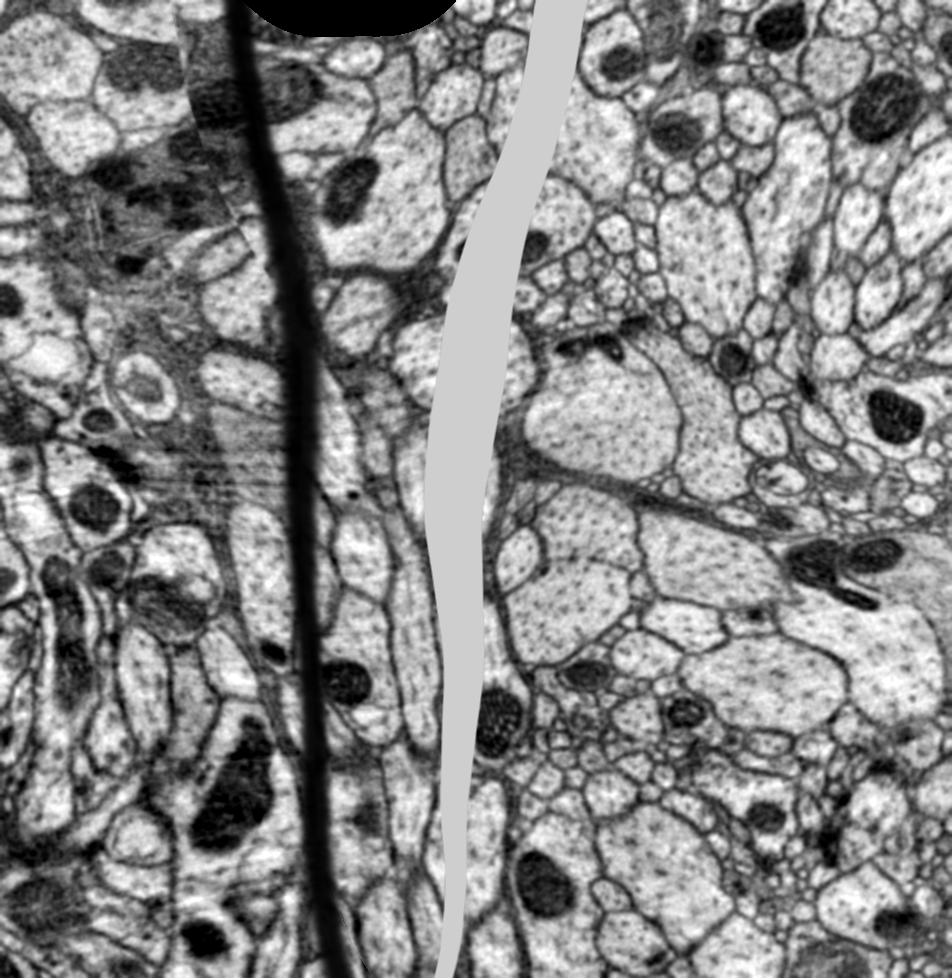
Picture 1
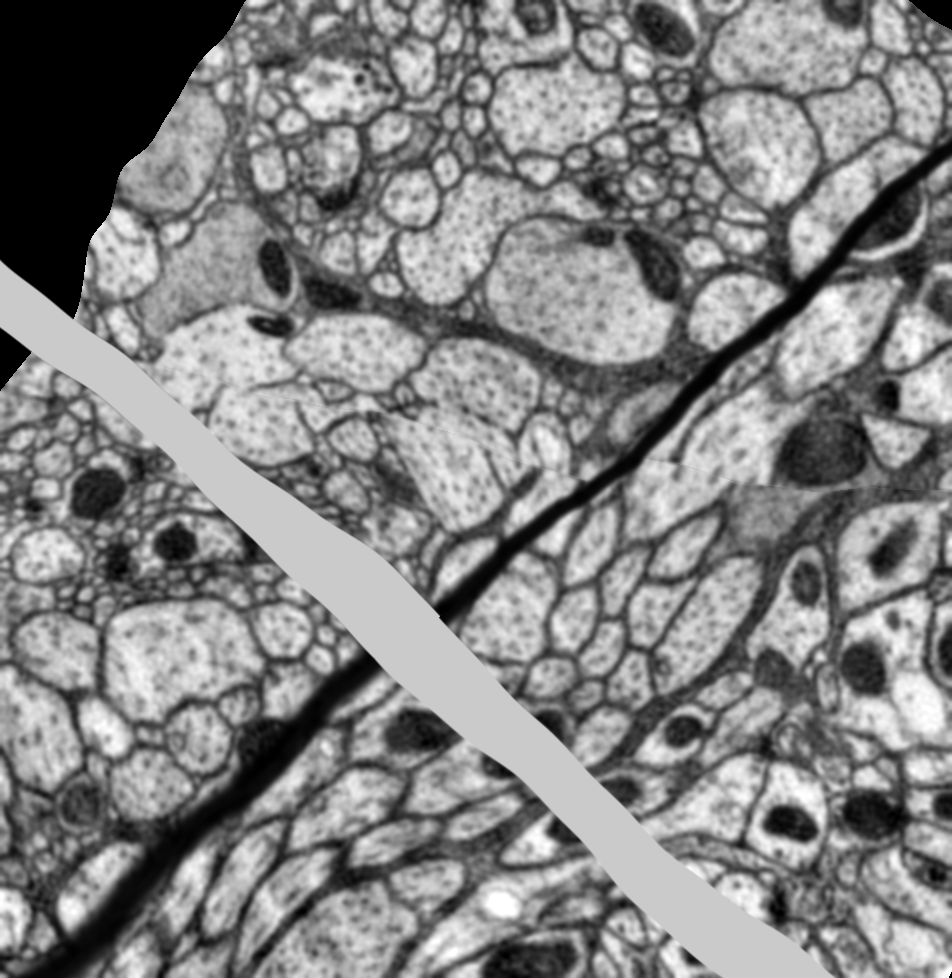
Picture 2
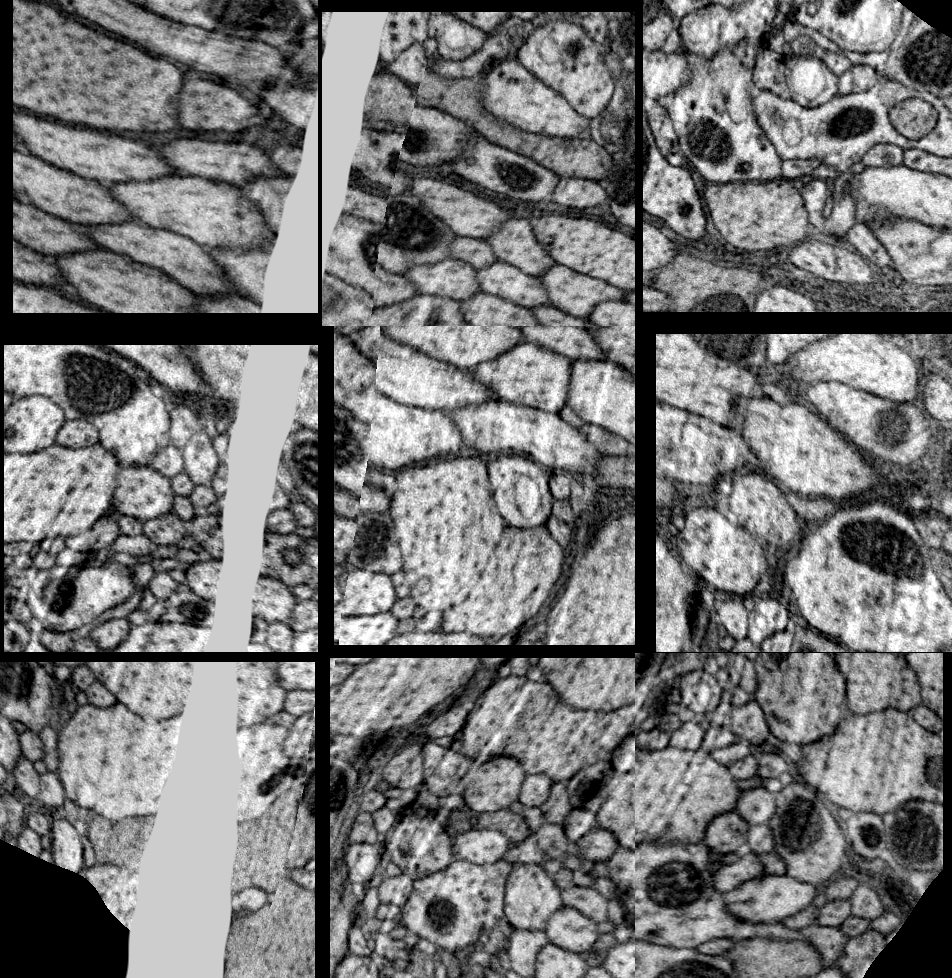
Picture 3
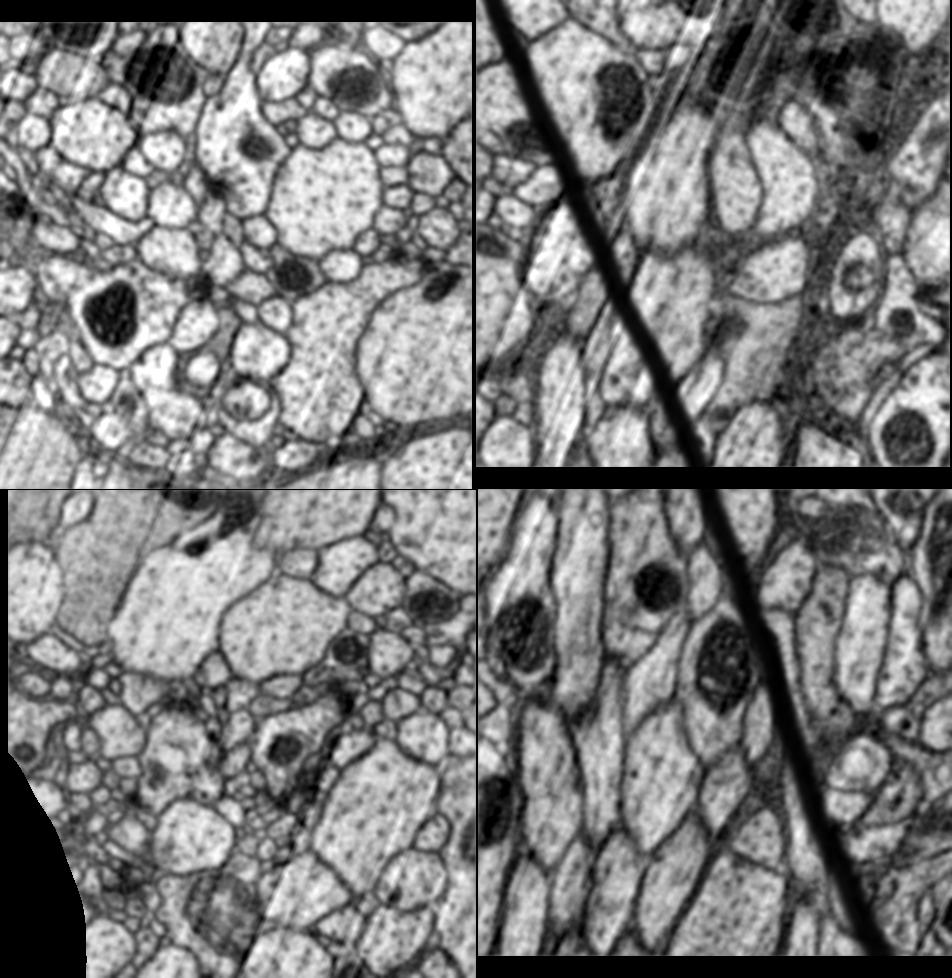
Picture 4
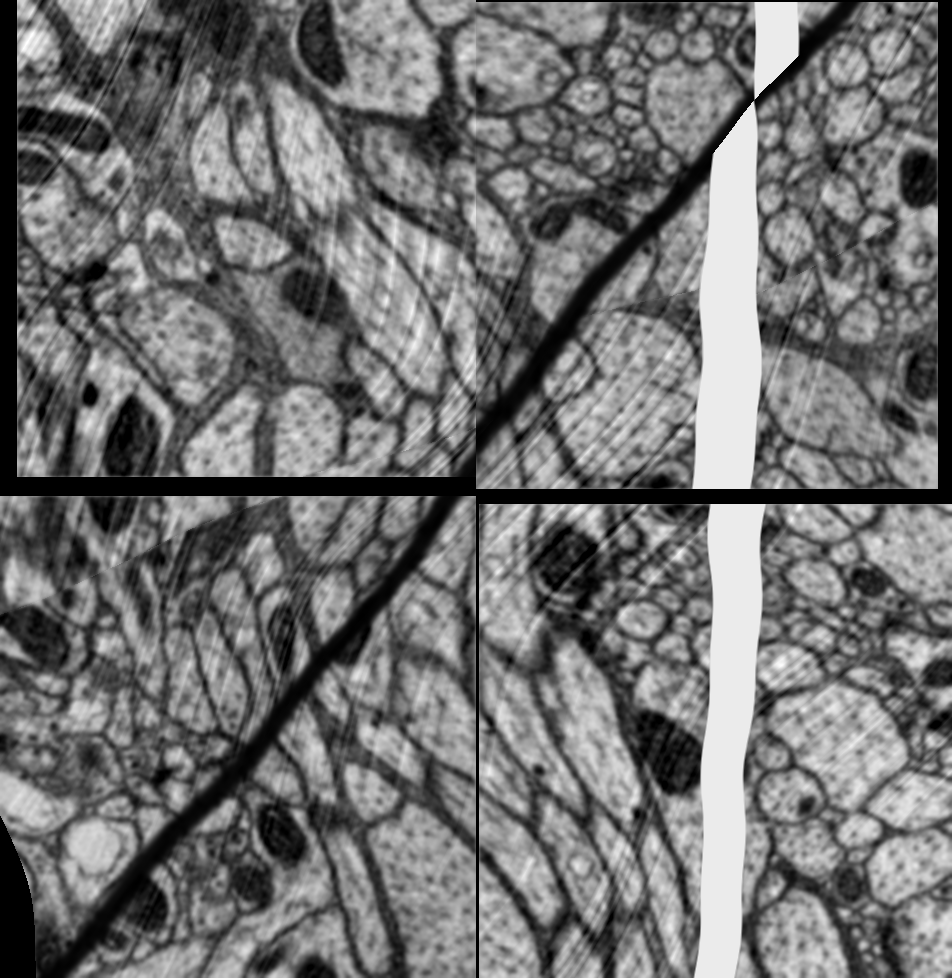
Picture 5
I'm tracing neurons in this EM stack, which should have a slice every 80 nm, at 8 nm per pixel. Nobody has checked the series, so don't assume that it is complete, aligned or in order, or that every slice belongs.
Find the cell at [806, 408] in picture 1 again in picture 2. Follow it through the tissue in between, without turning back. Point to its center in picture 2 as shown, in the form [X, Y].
[393, 128]

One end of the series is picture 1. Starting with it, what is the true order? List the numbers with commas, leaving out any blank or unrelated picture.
1, 4, 5, 3, 2

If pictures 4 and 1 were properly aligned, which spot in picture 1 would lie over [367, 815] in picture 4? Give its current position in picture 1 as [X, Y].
[678, 882]

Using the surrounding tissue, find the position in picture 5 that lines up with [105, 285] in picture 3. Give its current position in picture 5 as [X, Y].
[628, 797]

